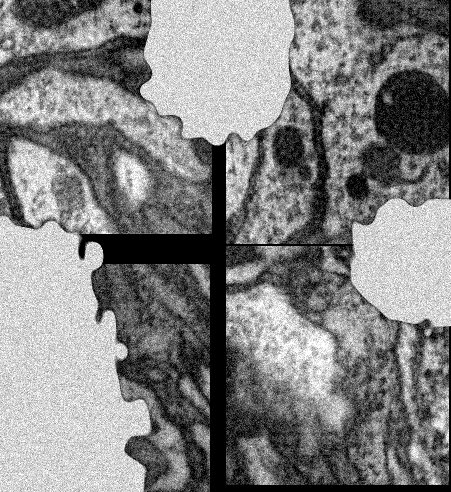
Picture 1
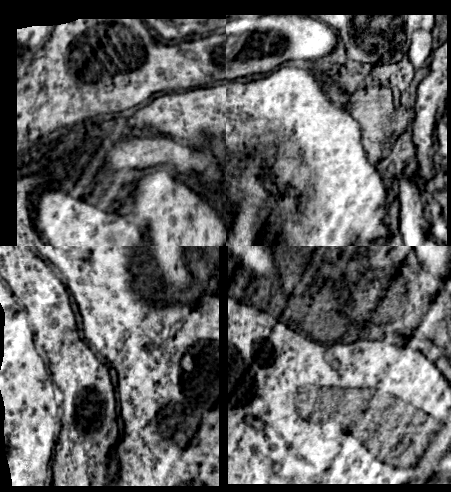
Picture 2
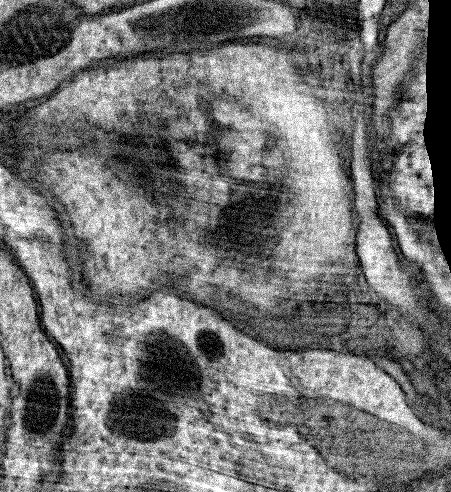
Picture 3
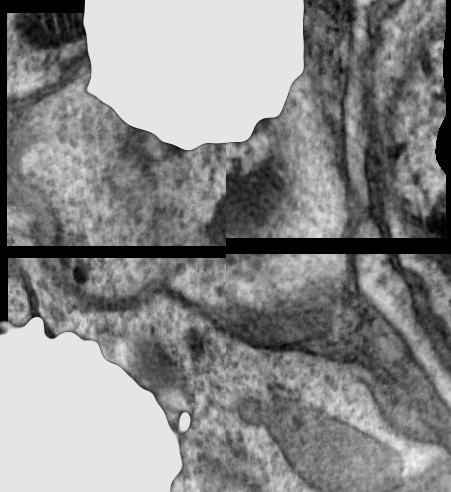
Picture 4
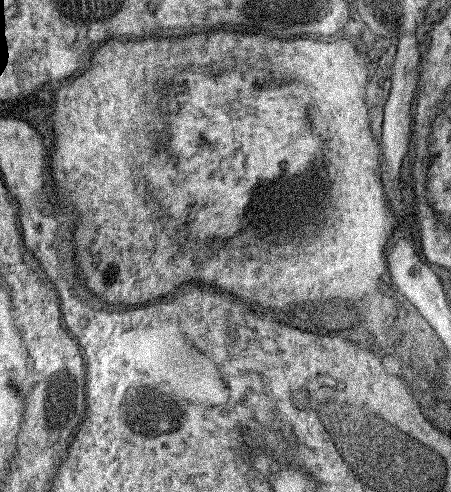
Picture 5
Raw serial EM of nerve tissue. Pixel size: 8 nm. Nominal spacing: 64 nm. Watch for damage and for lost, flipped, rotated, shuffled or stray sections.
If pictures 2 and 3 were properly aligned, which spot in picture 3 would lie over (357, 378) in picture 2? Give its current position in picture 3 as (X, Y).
(310, 387)

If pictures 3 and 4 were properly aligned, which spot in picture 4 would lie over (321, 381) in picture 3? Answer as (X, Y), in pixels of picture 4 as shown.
(296, 383)

